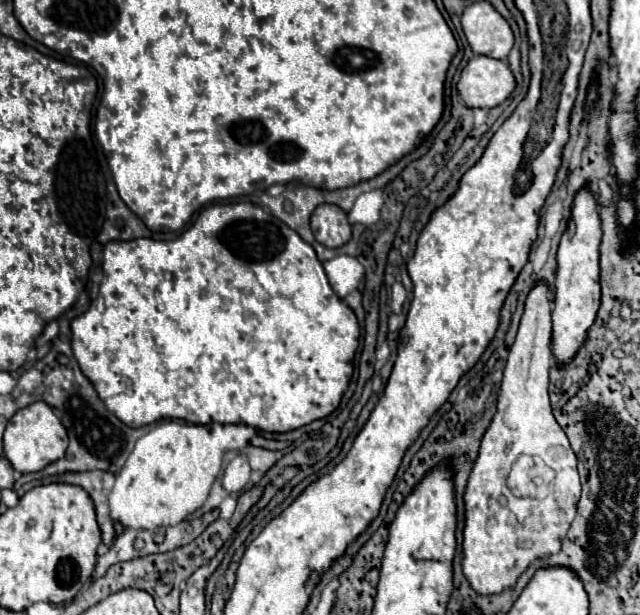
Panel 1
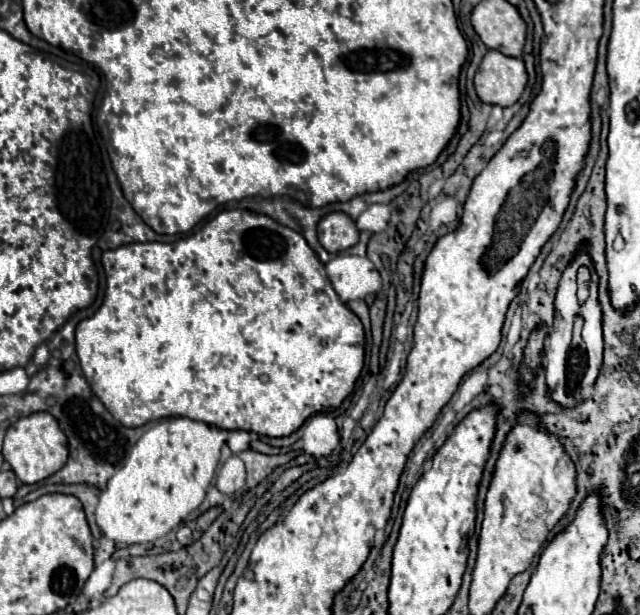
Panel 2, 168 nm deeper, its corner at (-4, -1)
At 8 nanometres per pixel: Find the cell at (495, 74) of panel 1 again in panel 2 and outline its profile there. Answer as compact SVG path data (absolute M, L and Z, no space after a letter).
M488 50L474 78L482 102L512 106L528 84L528 72L522 58L510 58L502 52Z

